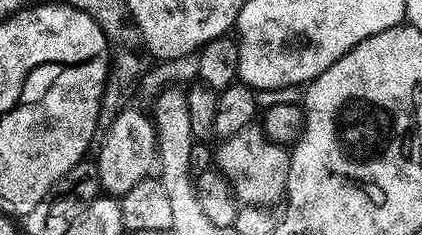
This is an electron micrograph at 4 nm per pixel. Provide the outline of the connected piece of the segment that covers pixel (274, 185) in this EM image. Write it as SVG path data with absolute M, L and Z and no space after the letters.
M253 126L238 130L229 140L223 141L214 152L214 164L219 173L228 180L236 200L241 205L253 204L268 208L285 199L288 190L290 152L285 145L268 140L263 127Z

